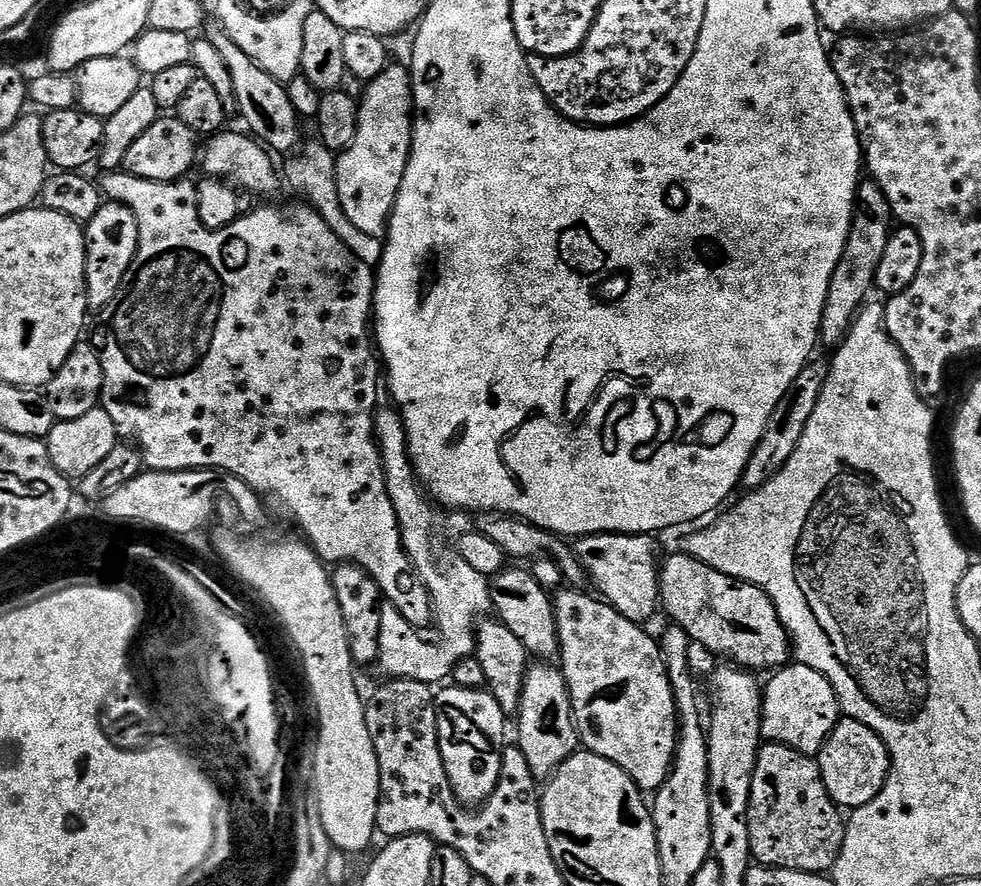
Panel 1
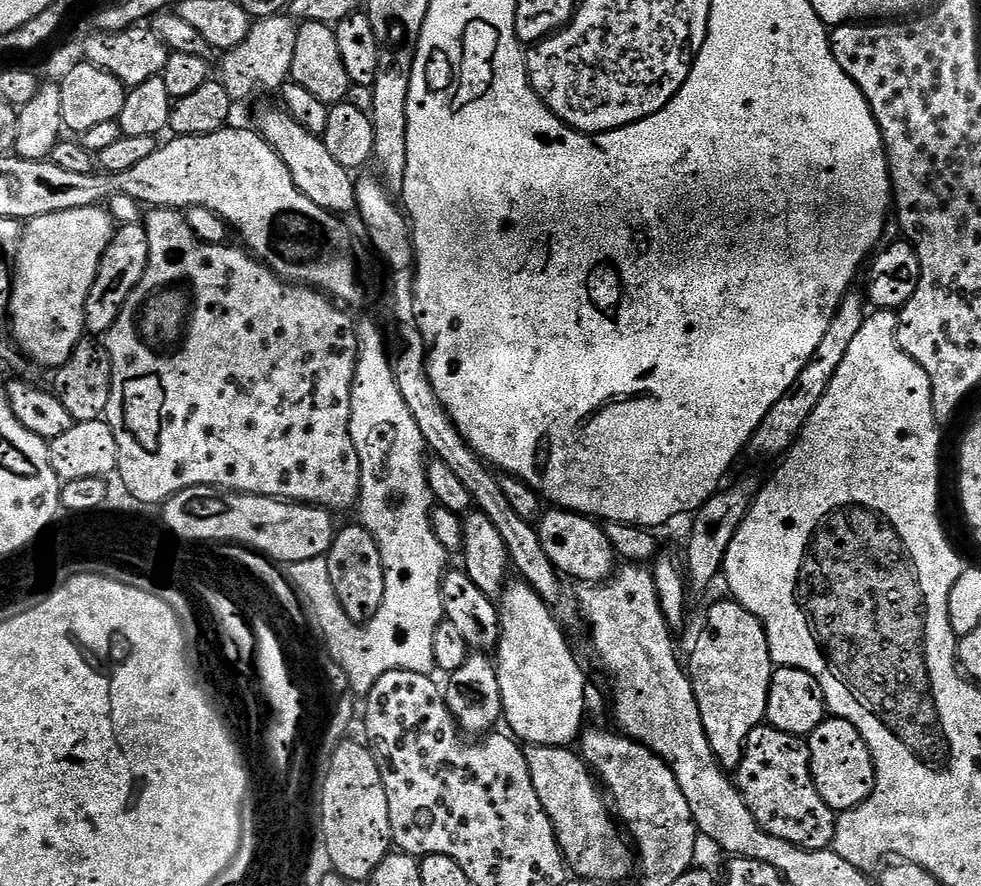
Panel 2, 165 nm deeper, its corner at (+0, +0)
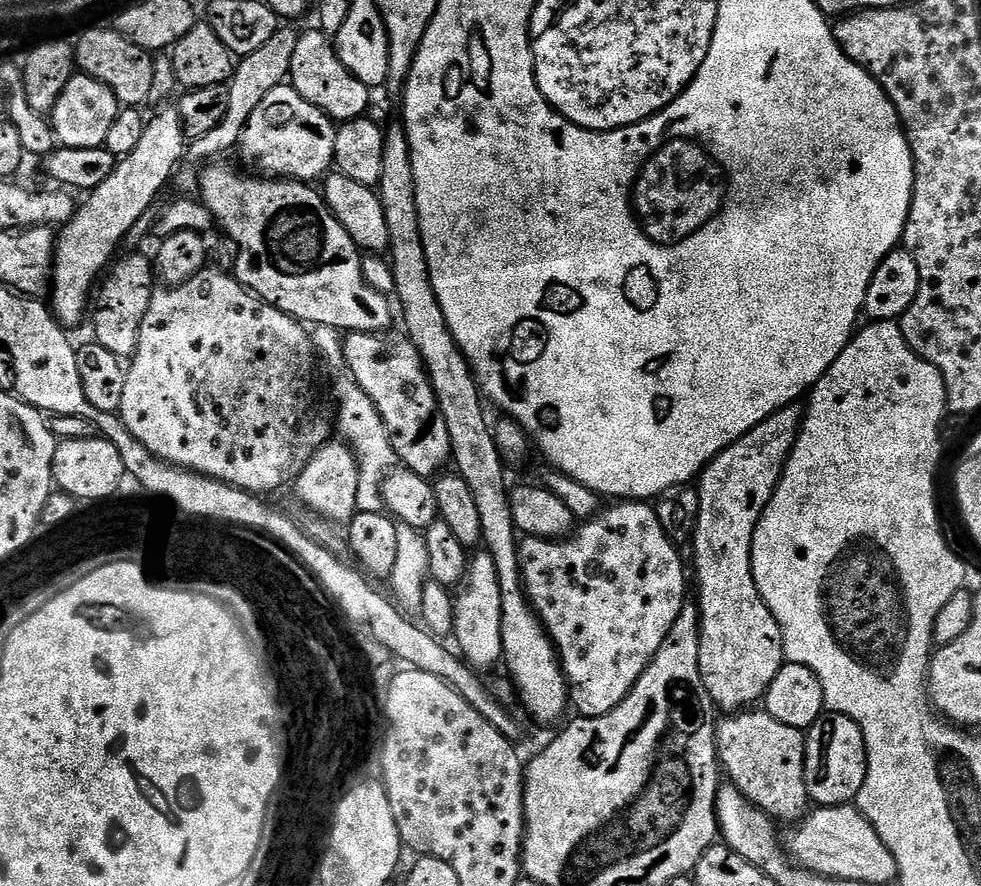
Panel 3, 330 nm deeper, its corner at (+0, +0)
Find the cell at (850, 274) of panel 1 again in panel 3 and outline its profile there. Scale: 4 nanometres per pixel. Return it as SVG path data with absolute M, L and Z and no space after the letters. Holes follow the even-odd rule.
M792 402L787 408L775 409L771 416L764 417L761 424L755 424L749 432L731 441L726 450L717 451L698 477L700 505L690 549L696 555L696 584L700 587L700 669L710 698L724 714L735 714L755 705L752 704L755 700L756 703L763 701L770 682L774 682L778 670L786 662L782 630L766 602L762 602L754 582L752 543L754 530L784 473L792 447L796 445L804 413L798 407Z

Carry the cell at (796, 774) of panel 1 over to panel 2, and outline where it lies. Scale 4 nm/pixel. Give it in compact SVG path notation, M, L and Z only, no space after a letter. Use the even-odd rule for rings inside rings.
M761 726L744 744L744 757L735 769L734 783L744 795L750 814L774 838L790 842L807 852L823 852L836 833L837 813L818 794L812 777L812 763L807 743L771 726Z

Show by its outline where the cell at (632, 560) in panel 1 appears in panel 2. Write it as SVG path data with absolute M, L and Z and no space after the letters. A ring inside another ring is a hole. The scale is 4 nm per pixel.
M553 507L548 511L552 512L541 518L538 531L542 550L556 571L565 577L573 576L576 580L584 580L580 582L588 586L607 580L617 567L618 557L606 538L603 527L593 517L567 512L565 508Z

